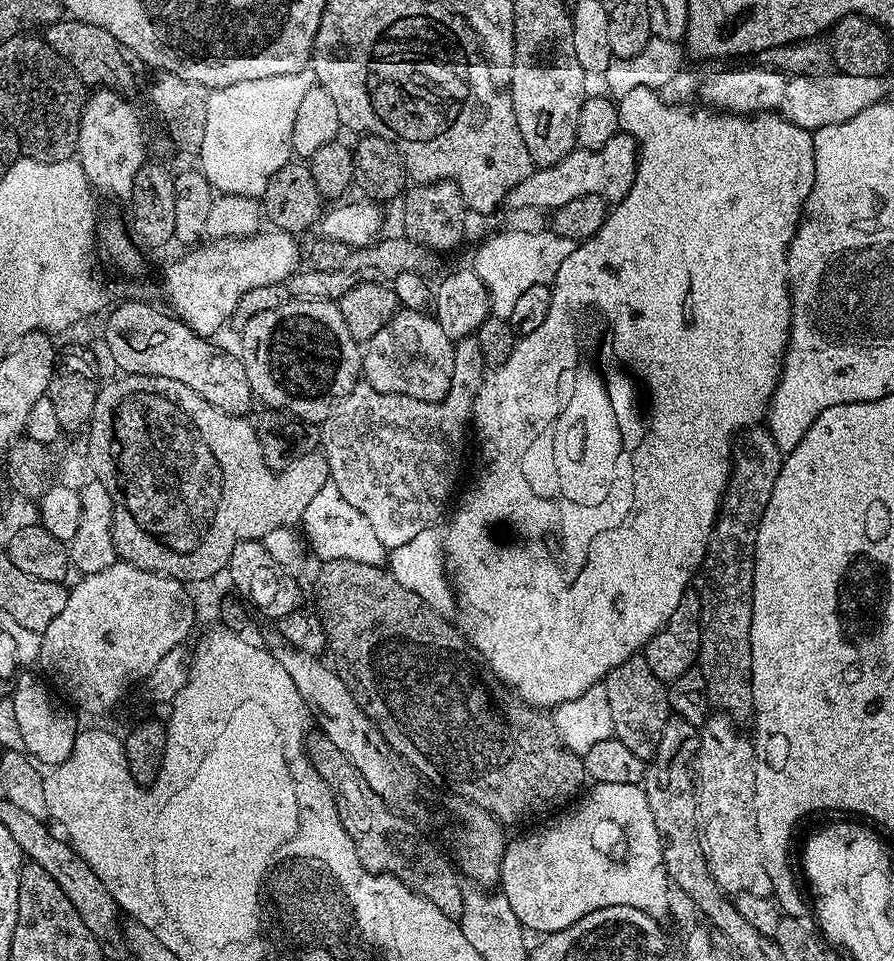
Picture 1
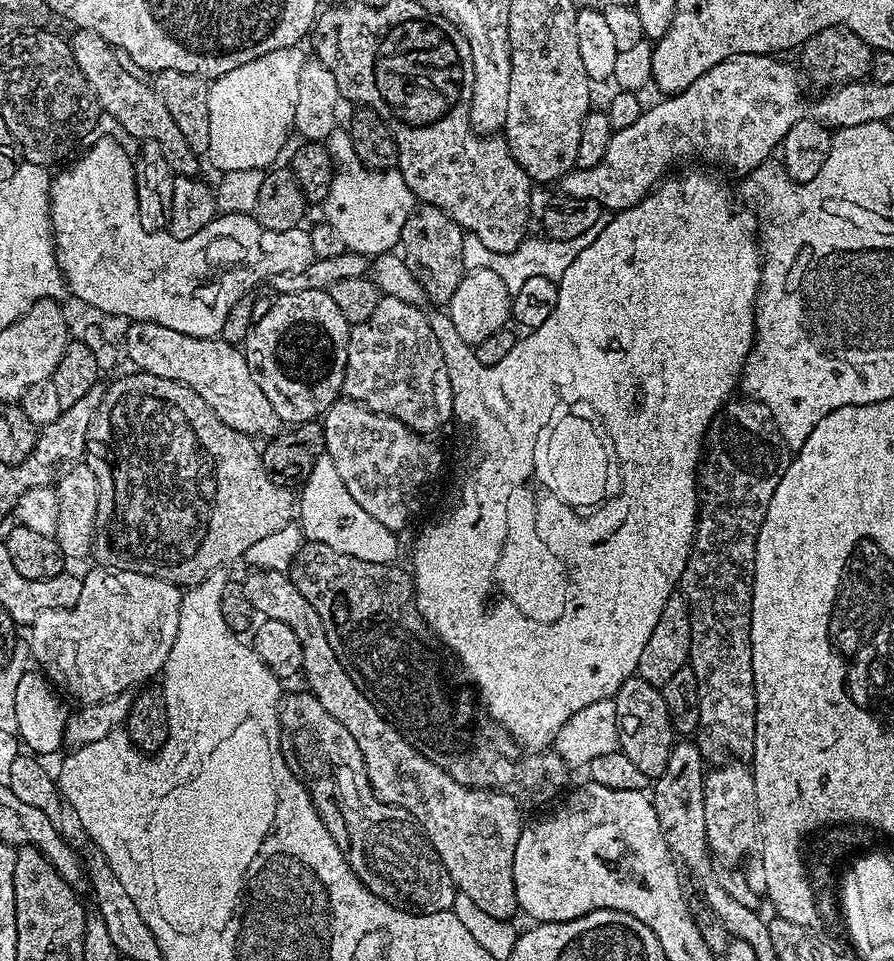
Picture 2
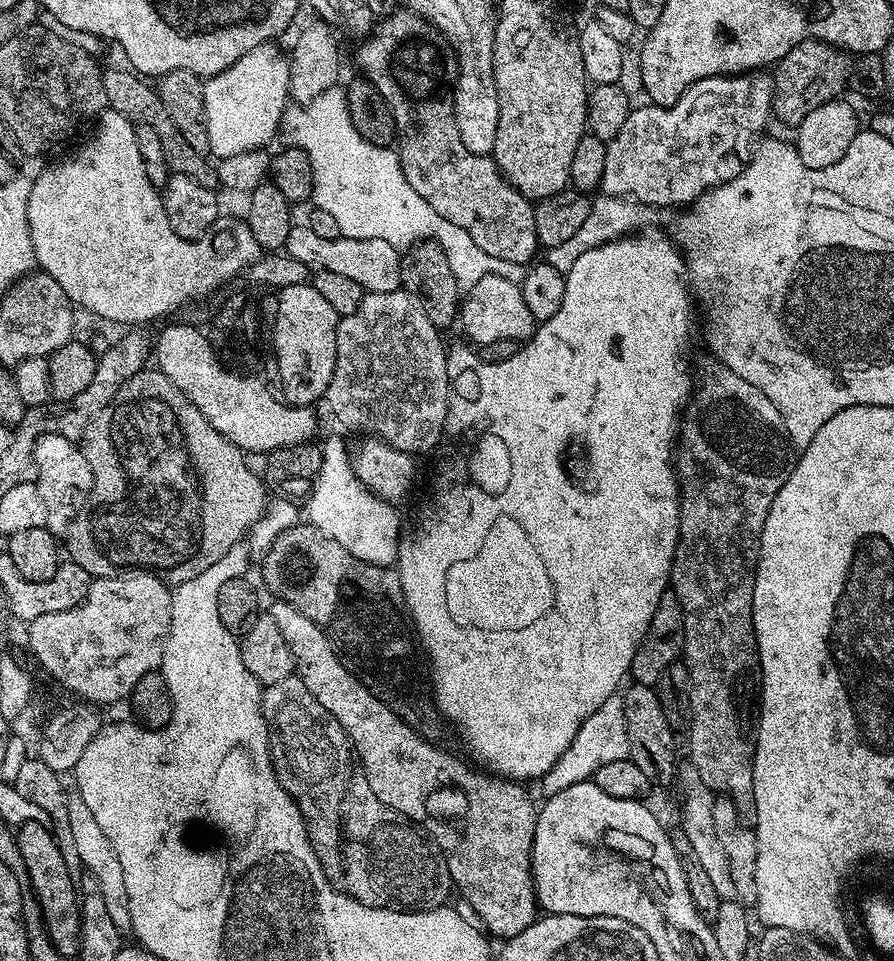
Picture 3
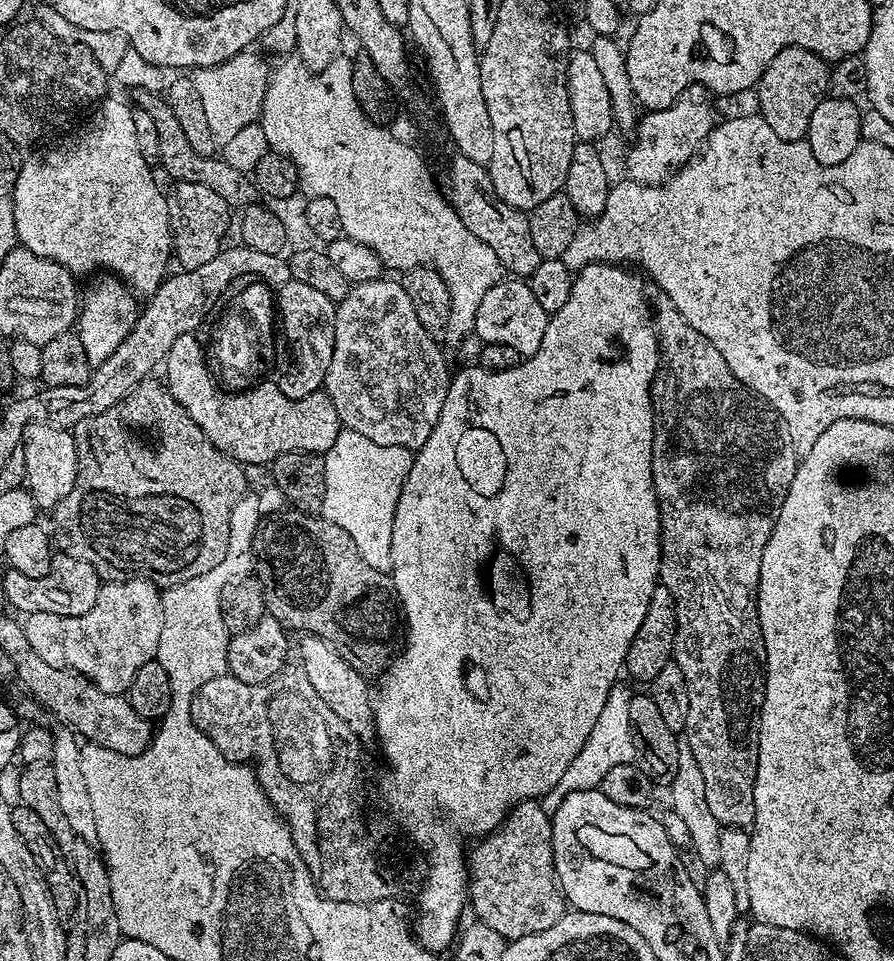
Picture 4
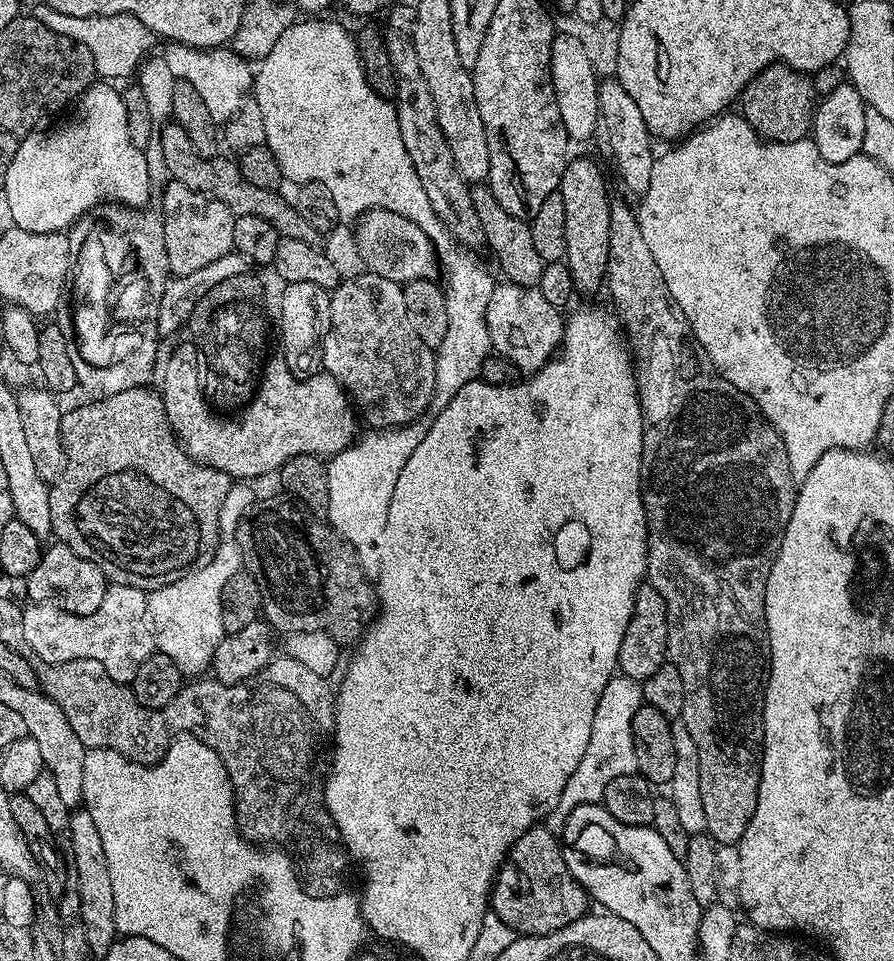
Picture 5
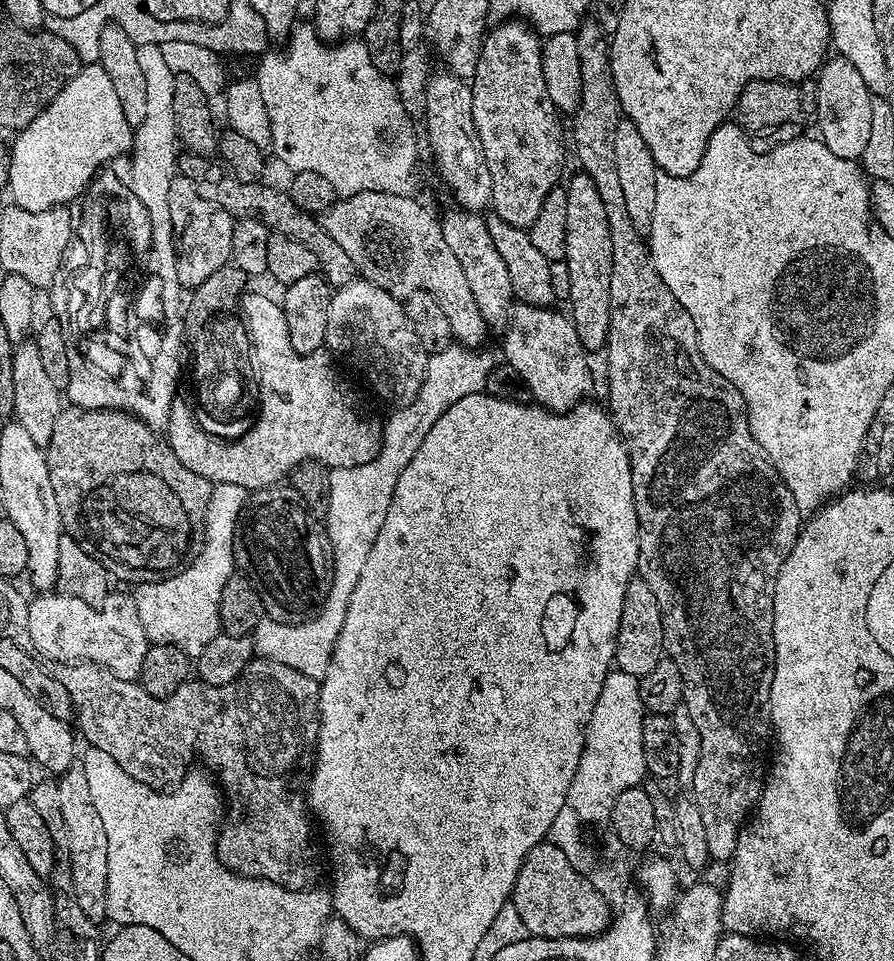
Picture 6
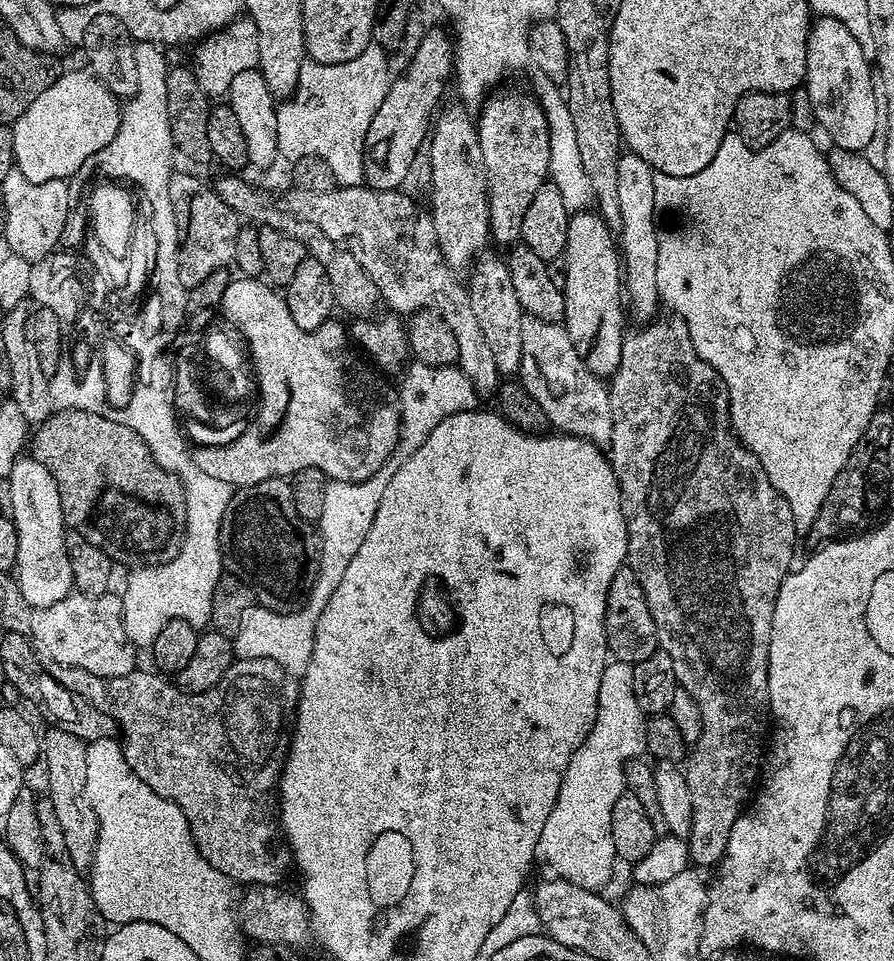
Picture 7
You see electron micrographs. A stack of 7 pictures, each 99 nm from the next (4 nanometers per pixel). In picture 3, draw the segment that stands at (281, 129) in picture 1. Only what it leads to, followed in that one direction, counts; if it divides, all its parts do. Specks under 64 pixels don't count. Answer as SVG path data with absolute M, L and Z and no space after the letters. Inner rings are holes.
M276 42L259 44L250 50L250 54L242 54L234 66L219 72L217 76L210 76L204 80L204 121L210 138L210 153L220 160L228 160L238 154L261 151L280 132L280 119L284 116L284 109L290 103L288 83L290 70L289 57Z

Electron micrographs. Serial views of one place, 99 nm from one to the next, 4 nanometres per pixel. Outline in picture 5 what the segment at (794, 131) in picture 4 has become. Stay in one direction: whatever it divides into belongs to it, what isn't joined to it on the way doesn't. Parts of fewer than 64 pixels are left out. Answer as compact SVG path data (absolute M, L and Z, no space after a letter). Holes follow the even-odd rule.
M772 64L762 70L744 87L738 97L738 108L744 121L755 130L757 136L773 144L789 144L803 140L812 131L812 117L818 103L812 76L794 70L789 64Z

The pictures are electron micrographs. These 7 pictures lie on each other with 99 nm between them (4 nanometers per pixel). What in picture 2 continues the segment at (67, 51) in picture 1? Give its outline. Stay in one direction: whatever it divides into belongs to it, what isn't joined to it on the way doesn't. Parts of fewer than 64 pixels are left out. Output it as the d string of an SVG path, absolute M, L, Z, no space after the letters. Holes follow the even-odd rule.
M75 29L70 36L70 45L74 62L78 62L78 70L82 70L82 78L94 90L94 98L98 102L101 113L105 117L120 123L120 128L128 136L133 136L136 142L153 140L158 142L162 150L162 158L166 158L170 170L176 176L199 177L201 157L182 138L174 118L166 111L162 98L152 89L147 79L141 78L132 68L121 65L111 44L102 38L102 34L94 34L94 30ZM136 76L137 77L136 77ZM144 79L144 80L139 80Z

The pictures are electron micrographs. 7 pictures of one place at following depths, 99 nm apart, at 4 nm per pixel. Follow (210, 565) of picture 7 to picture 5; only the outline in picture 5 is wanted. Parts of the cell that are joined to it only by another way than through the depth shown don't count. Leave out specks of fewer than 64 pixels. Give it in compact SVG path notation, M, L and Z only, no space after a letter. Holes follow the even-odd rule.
M186 574L178 582L170 582L148 592L148 616L152 619L155 647L162 654L174 658L181 674L196 678L212 667L214 650L226 633L222 626L222 610L212 612L212 588L196 588L196 576Z

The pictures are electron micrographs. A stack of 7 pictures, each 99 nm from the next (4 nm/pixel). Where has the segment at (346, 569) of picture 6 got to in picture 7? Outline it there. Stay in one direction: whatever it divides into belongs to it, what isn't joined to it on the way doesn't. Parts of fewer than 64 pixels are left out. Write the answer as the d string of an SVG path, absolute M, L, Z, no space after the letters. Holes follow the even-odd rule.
M419 362L409 363L404 372L404 381L400 384L400 437L389 454L388 461L376 469L376 473L365 480L353 482L349 479L329 479L326 486L326 498L322 498L322 518L318 522L318 543L320 555L316 570L316 580L307 593L304 605L295 610L281 614L269 612L267 608L254 607L242 622L232 640L233 653L239 659L270 658L282 666L292 676L303 677L310 666L310 654L314 650L314 634L318 626L318 618L322 610L326 610L326 602L330 602L330 594L338 590L338 582L342 582L342 574L346 574L346 566L350 566L350 558L358 554L358 546L370 534L370 526L374 522L374 514L378 514L378 502L382 502L382 493L390 486L390 478L430 438L430 430L442 422L442 418L450 418L450 414L471 412L477 407L478 394L466 378L466 374L458 366L430 366Z

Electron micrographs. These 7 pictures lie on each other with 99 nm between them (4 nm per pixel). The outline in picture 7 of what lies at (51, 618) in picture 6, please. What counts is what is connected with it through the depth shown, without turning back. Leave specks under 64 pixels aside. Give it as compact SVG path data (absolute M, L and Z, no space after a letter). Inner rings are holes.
M109 590L102 596L87 596L73 591L66 598L54 602L54 606L31 609L27 637L41 661L60 664L61 669L86 670L102 678L122 678L137 671L137 649L126 634L122 599L114 593Z

